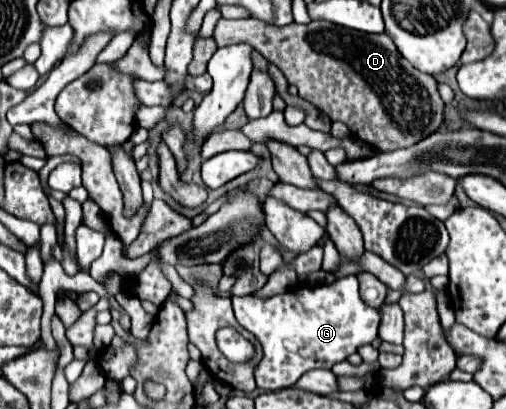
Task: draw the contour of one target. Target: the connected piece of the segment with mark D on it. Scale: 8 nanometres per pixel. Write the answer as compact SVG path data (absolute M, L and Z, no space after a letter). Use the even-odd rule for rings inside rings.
M221 18L221 20L217 22L217 26L215 26L213 38L215 38L217 46L229 46L229 44L241 44L241 42L245 42L245 44L249 44L251 48L255 48L257 52L261 52L271 64L275 64L275 66L283 72L283 76L285 76L285 80L287 80L289 84L297 86L301 98L305 98L305 100L309 100L311 104L315 104L315 106L317 106L321 112L325 112L333 122L339 120L339 122L347 124L353 138L363 140L363 142L369 142L369 144L373 144L375 148L381 148L381 150L409 148L409 146L417 144L419 140L427 138L429 134L437 132L437 128L439 128L441 122L443 122L443 100L441 100L441 96L439 96L435 78L433 78L433 76L427 76L427 74L423 74L423 72L419 72L419 70L415 70L415 68L411 68L411 64L407 64L407 60L403 60L403 56L399 54L397 46L393 44L393 40L391 40L387 34L363 34L363 32L349 30L349 28L343 28L343 26L337 26L337 24L331 24L331 22L323 22L323 20L319 20L319 22L309 22L309 24L297 24L297 22L293 22L293 24L289 24L289 26L281 26L281 28L279 28L279 26L263 24L263 22L257 20L257 18L247 18L247 20L227 20L227 18ZM377 94L391 94L391 132L389 132L389 114L387 114L387 110L385 110L385 106L383 106L383 102L381 102L381 98L379 98Z

